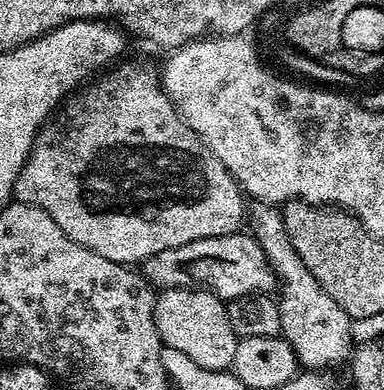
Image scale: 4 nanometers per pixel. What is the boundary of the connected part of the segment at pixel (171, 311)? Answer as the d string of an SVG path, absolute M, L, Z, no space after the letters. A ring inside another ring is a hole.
M168 287L156 298L154 317L163 347L178 349L205 369L226 371L230 368L240 338L233 333L227 304L218 295L206 289Z

